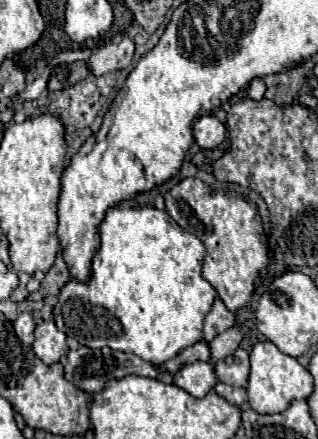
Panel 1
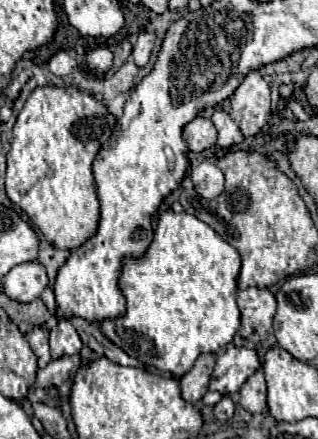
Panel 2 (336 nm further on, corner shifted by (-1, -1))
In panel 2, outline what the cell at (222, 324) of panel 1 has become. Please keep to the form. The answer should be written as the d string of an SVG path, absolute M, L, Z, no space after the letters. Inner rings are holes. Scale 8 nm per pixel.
M245 288L237 292L237 306L241 312L241 326L231 344L265 354L265 350L277 344L275 332L271 332L277 308L275 296L265 288Z

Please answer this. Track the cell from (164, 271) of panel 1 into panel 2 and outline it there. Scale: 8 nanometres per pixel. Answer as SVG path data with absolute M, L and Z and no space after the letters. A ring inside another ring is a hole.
M167 210L159 216L153 242L149 244L147 252L139 258L123 258L119 290L127 300L127 310L123 316L103 320L99 324L101 332L115 346L143 364L161 372L171 372L173 376L183 376L191 370L199 354L219 352L233 340L239 328L239 308L235 304L239 268L241 258L237 250L229 246L211 226L187 212L175 214L173 210Z

